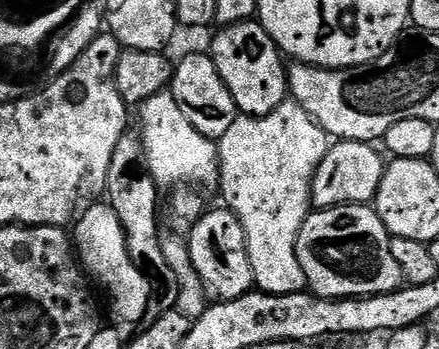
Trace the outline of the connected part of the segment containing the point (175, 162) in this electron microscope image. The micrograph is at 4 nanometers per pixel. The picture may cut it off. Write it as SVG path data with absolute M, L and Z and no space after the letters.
M170 91L158 92L153 98L149 98L141 105L141 118L138 127L141 129L143 137L143 149L145 150L145 158L147 165L151 171L151 176L156 184L160 186L200 186L204 184L207 188L215 188L219 183L219 149L216 141L210 140L205 134L201 134L193 126L193 122L189 122L189 118L185 118L185 114L181 114L181 106L177 106L177 102L171 97Z

